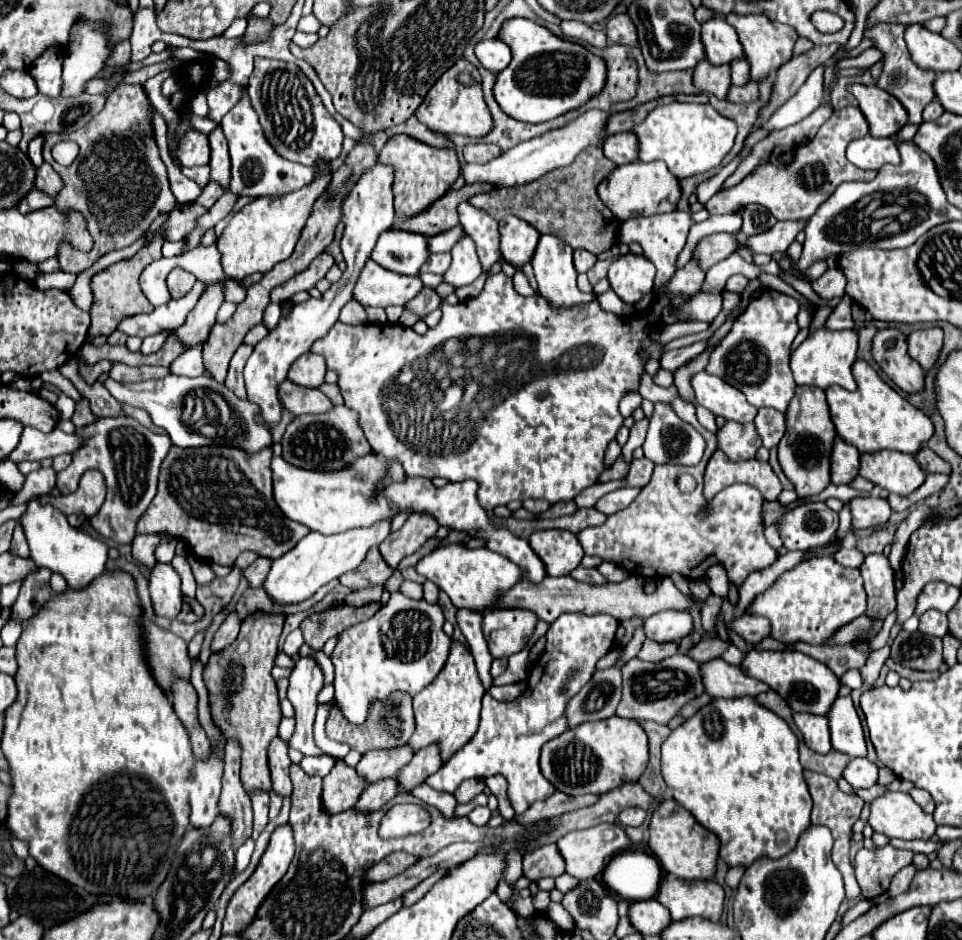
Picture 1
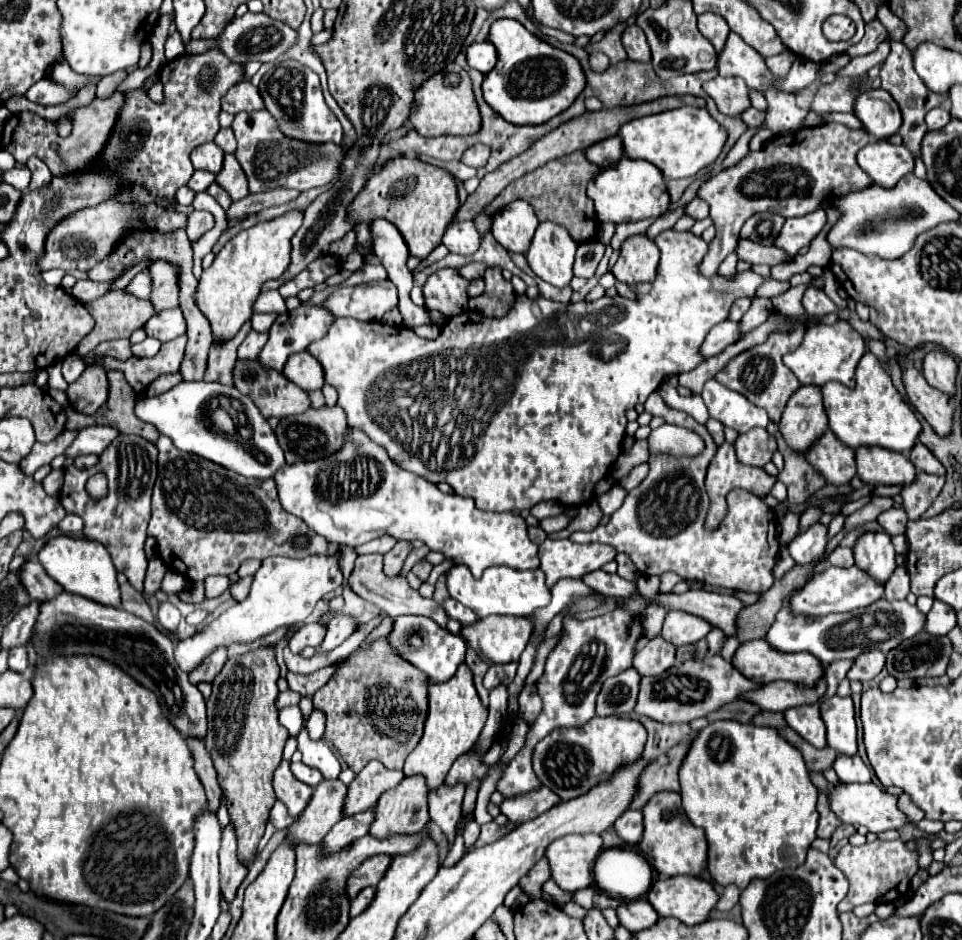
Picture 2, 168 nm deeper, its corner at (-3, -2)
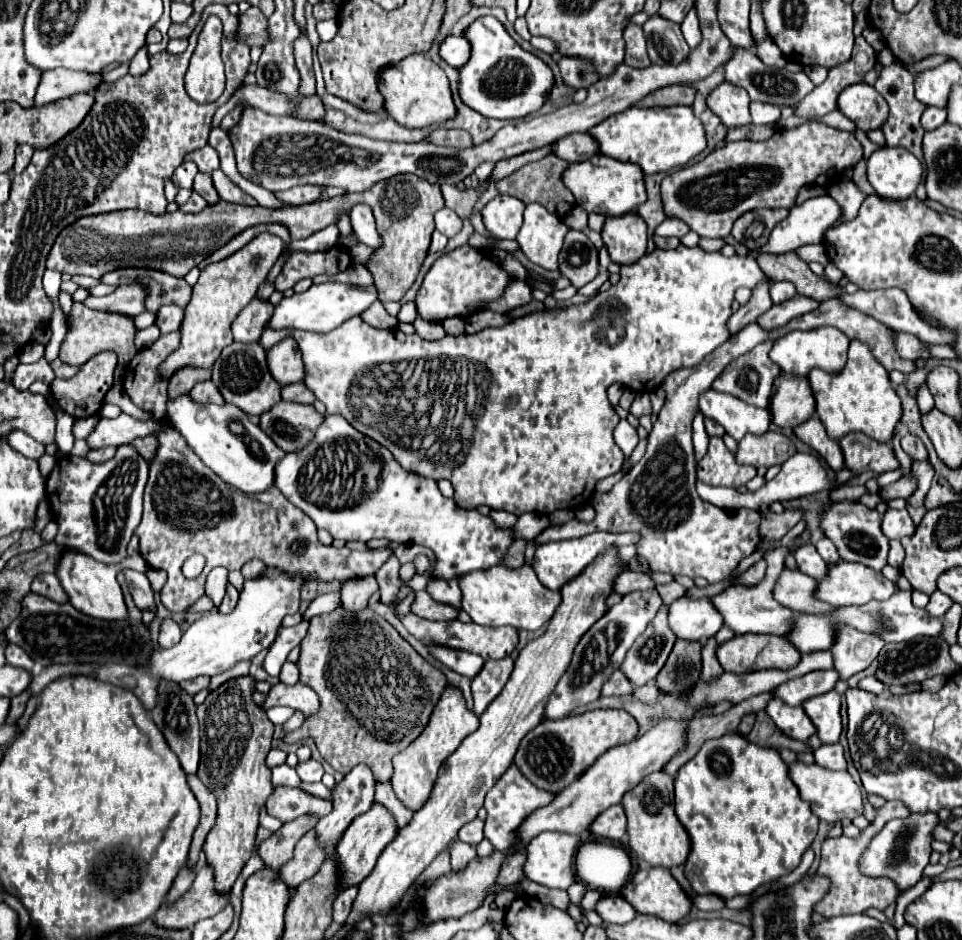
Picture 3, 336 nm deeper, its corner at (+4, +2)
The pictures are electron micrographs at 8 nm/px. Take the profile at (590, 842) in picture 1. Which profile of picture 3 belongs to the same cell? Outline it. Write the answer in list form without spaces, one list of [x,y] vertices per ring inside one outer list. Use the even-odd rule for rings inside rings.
[[[543,832],[527,846],[525,876],[547,888],[567,890],[575,882],[575,854],[581,838],[563,832]]]

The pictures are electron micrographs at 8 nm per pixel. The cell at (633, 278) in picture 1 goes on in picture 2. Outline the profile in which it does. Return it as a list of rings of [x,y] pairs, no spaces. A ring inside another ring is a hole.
[[[646,234],[630,236],[622,242],[620,258],[612,268],[616,280],[626,282],[628,286],[650,282],[656,276],[660,260],[660,250]]]

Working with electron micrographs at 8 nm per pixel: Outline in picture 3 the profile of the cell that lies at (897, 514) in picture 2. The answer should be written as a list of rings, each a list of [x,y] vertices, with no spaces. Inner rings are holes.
[[[887,508],[887,512],[883,514],[881,528],[889,540],[893,538],[901,540],[903,536],[909,536],[915,532],[915,524],[907,514],[907,510],[891,510],[891,508]]]

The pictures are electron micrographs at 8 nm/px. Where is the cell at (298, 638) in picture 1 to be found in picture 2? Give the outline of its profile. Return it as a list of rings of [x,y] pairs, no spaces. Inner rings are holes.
[[[312,622],[312,624],[304,624],[300,628],[300,632],[294,634],[294,638],[290,640],[290,650],[294,654],[300,654],[306,646],[312,646],[312,648],[320,648],[322,644],[322,638],[326,634],[326,628],[318,622]]]

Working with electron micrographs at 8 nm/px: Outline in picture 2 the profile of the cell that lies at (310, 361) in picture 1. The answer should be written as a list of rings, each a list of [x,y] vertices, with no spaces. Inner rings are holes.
[[[296,352],[292,354],[286,364],[282,374],[296,386],[300,386],[302,390],[310,392],[310,390],[318,390],[324,386],[324,374],[322,374],[322,366],[320,362],[308,354],[308,352]]]

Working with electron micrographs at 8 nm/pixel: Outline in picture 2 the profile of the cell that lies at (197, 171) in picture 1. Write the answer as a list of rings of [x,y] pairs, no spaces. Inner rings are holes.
[[[194,170],[190,182],[188,182],[188,188],[194,190],[194,192],[204,192],[212,182],[214,182],[214,174],[210,172],[204,172],[204,170]]]

